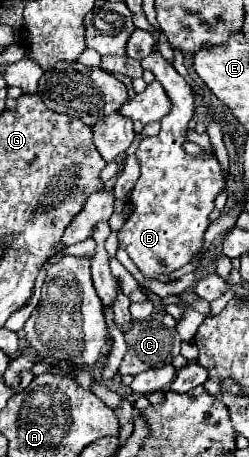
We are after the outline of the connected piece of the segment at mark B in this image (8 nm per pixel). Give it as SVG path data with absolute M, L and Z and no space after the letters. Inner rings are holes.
M158 51L150 53L140 63L156 75L156 81L172 101L172 109L168 117L162 119L162 131L156 137L142 139L136 151L142 175L130 195L134 209L118 231L118 247L124 247L144 277L156 277L172 273L192 261L192 253L202 245L204 229L208 227L208 213L214 209L214 199L226 189L226 183L224 169L212 151L206 151L204 157L194 157L182 151L184 135L194 113L192 87ZM180 93L188 93L192 99L182 99Z

